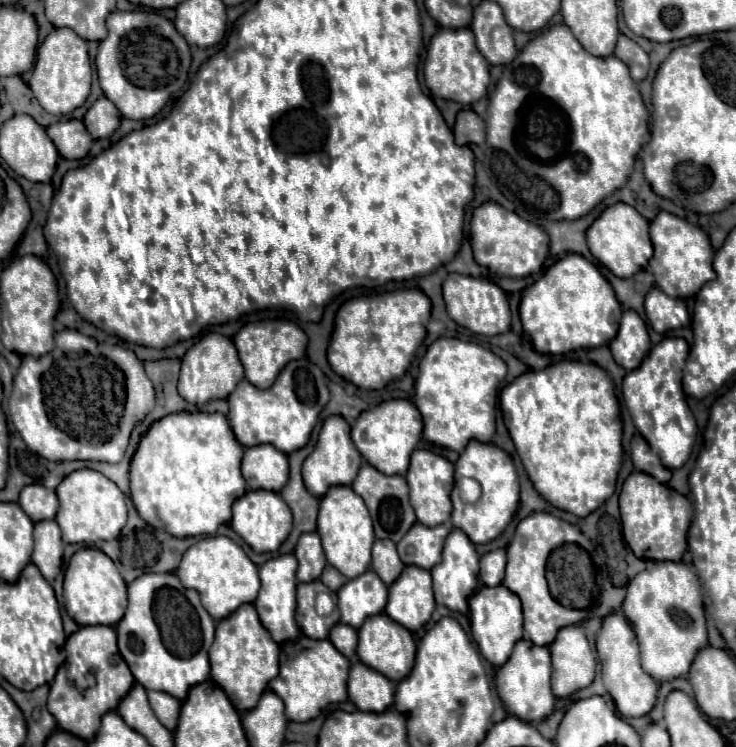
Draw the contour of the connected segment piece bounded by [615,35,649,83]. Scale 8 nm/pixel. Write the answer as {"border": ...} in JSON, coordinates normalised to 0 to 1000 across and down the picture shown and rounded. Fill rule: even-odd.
{"border":[[[841,47],[838,63],[836,63],[836,74],[857,92],[857,103],[868,111],[879,103],[882,95],[882,74],[855,50]]]}

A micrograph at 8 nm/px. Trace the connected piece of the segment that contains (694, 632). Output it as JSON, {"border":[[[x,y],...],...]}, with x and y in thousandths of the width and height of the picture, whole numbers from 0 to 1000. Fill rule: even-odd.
{"border":[[[882,751],[879,762],[871,764],[852,786],[852,799],[846,805],[846,823],[860,837],[860,845],[865,850],[868,869],[871,869],[871,890],[893,912],[931,906],[936,901],[944,874],[961,863],[961,839],[958,839],[952,783],[950,783],[944,764],[939,759],[933,759],[931,754],[917,754],[917,751],[887,754],[887,751]]]}

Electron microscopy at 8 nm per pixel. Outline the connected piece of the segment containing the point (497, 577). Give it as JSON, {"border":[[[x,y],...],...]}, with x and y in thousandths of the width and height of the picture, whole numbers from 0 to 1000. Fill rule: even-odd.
{"border":[[[673,735],[664,738],[654,746],[654,764],[651,764],[651,775],[656,778],[656,783],[662,786],[675,786],[683,772],[686,772],[686,735]]]}

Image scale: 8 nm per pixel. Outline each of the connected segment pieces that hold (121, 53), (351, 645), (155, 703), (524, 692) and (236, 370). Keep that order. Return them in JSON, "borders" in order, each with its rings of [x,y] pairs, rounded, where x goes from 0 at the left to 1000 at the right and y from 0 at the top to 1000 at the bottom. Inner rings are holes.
{"borders":[[[[154,15],[145,39],[148,47],[135,58],[129,76],[137,119],[167,157],[205,159],[251,114],[260,87],[257,60],[227,23],[208,15]],[[164,92],[170,106],[164,106]]],[[[458,834],[450,847],[447,847],[447,858],[469,877],[469,880],[480,880],[482,869],[485,869],[485,842],[469,837],[469,834]]],[[[200,925],[200,930],[202,930],[202,941],[205,941],[213,963],[219,963],[219,968],[224,968],[224,976],[238,979],[246,938],[221,925]]],[[[708,855],[700,861],[700,869],[686,890],[675,896],[673,917],[681,938],[692,949],[694,957],[705,960],[708,965],[724,968],[740,963],[751,946],[754,946],[754,930],[749,925],[749,880],[743,866],[730,866],[727,861],[719,861],[716,855]]],[[[284,446],[268,456],[246,483],[243,499],[243,529],[257,539],[281,539],[287,534],[308,534],[308,529],[330,507],[327,481],[322,481],[322,467],[317,456],[298,446]]]]}

